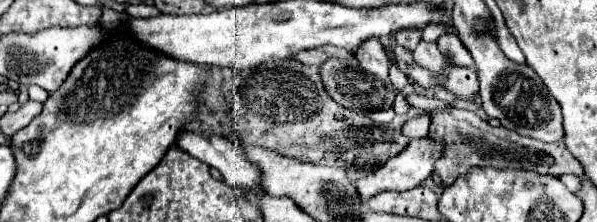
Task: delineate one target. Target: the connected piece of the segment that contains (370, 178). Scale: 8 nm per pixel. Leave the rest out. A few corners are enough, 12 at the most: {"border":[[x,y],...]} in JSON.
{"border":[[428,137],[358,179],[362,203],[430,177],[440,143]]}

